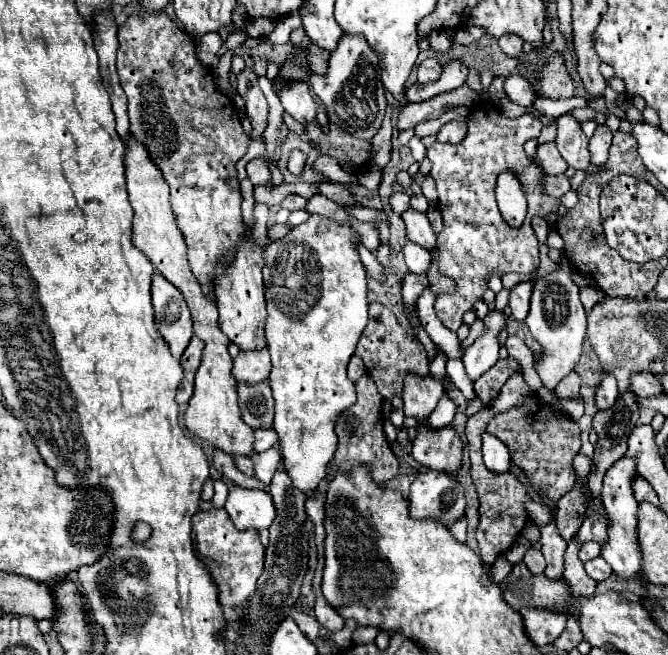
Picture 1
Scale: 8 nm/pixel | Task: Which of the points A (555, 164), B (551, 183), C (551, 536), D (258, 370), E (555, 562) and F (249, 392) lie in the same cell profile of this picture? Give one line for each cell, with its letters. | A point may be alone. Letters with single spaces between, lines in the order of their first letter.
A
B
C E
D
F

